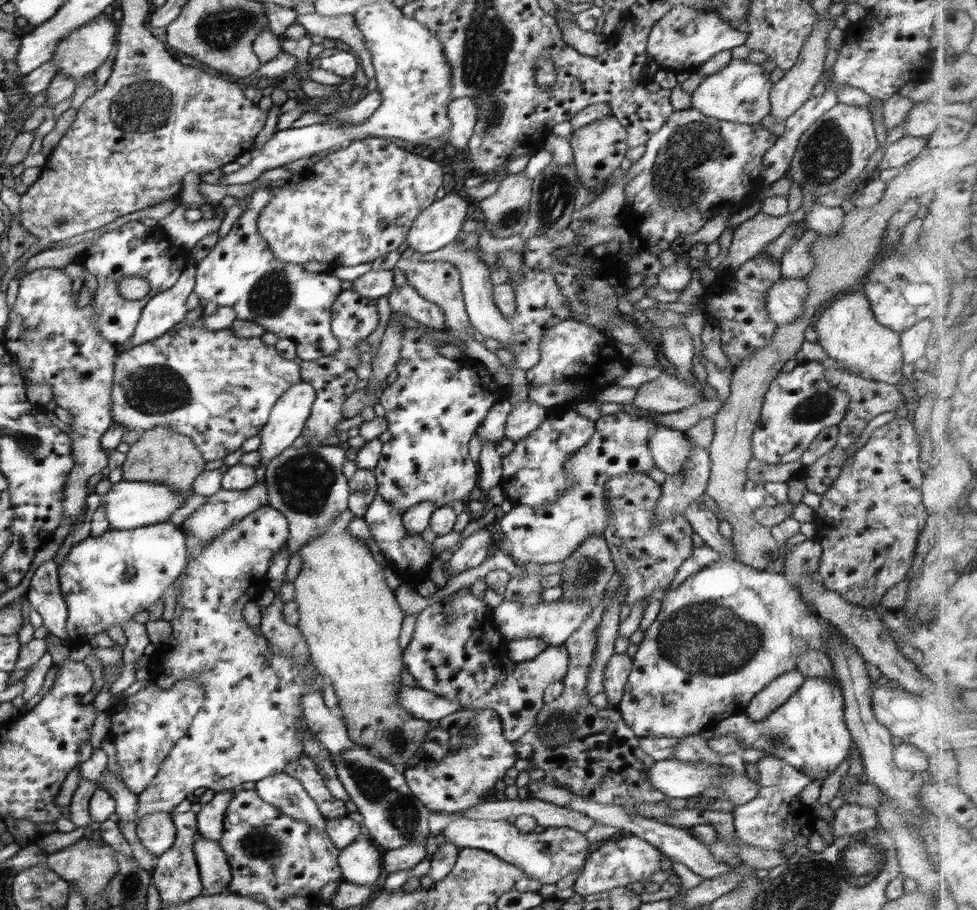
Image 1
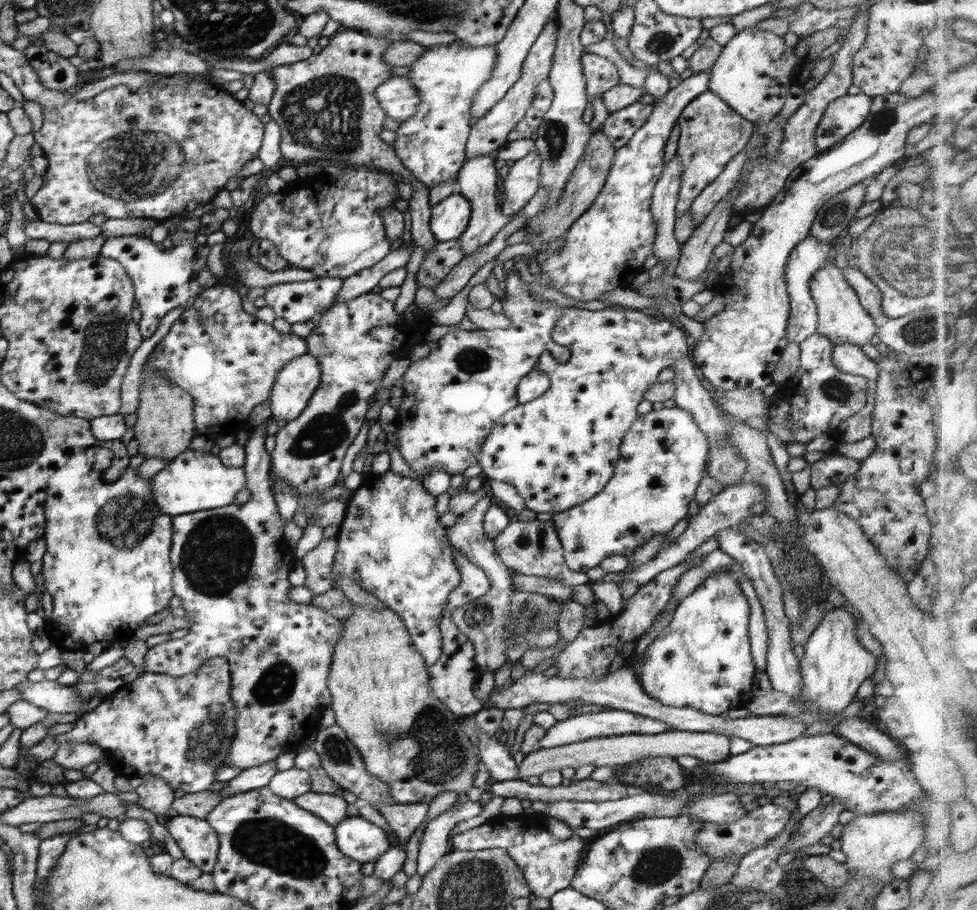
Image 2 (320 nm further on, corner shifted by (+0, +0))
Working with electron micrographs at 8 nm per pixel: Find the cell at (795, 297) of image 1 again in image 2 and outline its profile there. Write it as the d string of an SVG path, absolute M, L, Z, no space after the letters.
M808 236L789 254L785 277L790 297L790 312L787 326L789 343L799 345L803 340L817 333L817 304L810 294L809 280L819 268L822 268L833 257L832 242L824 242L814 236Z

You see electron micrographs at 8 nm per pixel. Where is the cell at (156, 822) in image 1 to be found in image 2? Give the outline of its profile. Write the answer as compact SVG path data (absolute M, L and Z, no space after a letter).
M152 773L144 775L142 784L135 791L138 794L138 804L152 811L158 819L163 820L172 815L171 804L175 799L175 790L161 776Z

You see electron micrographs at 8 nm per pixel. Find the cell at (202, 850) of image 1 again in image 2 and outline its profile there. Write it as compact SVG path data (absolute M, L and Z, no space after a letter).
M172 814L162 820L184 856L198 865L202 872L211 873L218 860L218 833L206 819Z

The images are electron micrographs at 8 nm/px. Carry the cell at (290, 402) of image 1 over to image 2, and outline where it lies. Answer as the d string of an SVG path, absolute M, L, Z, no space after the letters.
M306 352L294 357L276 375L270 408L274 421L286 424L303 414L310 397L321 383L321 368L315 356Z

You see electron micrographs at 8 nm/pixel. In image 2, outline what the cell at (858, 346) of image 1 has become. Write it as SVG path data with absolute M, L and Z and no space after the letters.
M832 258L809 280L810 294L817 304L817 333L827 336L835 345L852 343L864 346L877 334L878 326L859 301L856 291L846 280L844 273L836 267Z

